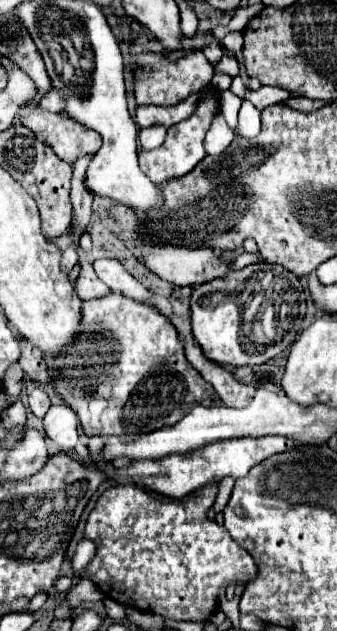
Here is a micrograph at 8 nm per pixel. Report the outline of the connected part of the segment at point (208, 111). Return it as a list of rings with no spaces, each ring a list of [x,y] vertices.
[[[203,94],[199,104],[197,104],[197,110],[191,118],[187,120],[181,120],[179,124],[173,124],[167,132],[167,140],[155,148],[155,150],[141,150],[139,152],[139,164],[141,164],[141,170],[149,176],[149,180],[157,186],[163,186],[167,180],[171,178],[179,178],[179,176],[185,176],[189,174],[203,158],[205,158],[205,150],[203,150],[203,138],[211,126],[211,120],[213,116],[217,114],[217,108],[219,108],[219,102],[213,94]]]

